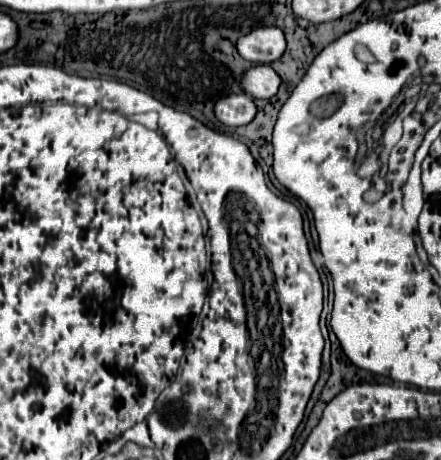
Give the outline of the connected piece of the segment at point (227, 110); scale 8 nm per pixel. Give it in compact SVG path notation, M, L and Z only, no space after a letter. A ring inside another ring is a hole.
M232 94L232 98L222 98L214 110L216 118L226 126L246 126L256 116L256 104L248 94Z

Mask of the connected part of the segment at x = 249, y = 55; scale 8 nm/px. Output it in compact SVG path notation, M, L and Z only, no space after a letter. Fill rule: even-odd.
M256 28L238 42L240 56L252 64L272 64L282 58L286 40L280 28Z

